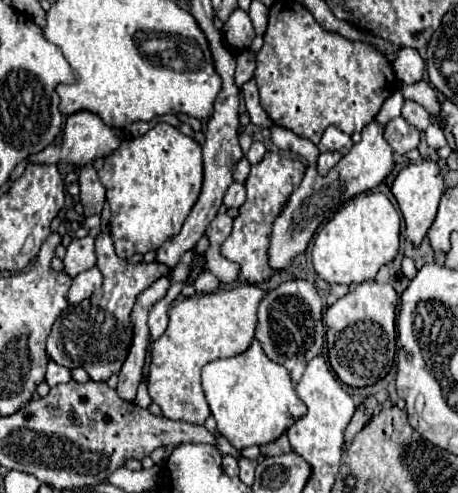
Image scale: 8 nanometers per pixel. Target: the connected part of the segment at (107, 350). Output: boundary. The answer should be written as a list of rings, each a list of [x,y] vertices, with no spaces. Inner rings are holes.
[[[101,232],[95,238],[97,268],[103,274],[103,286],[89,300],[69,306],[53,324],[53,330],[47,338],[47,354],[51,360],[65,368],[81,366],[93,380],[107,380],[111,374],[117,374],[129,354],[133,344],[133,322],[131,312],[137,302],[137,296],[149,288],[155,280],[169,276],[169,268],[161,262],[141,262],[137,266],[127,264],[117,254],[111,236]]]

